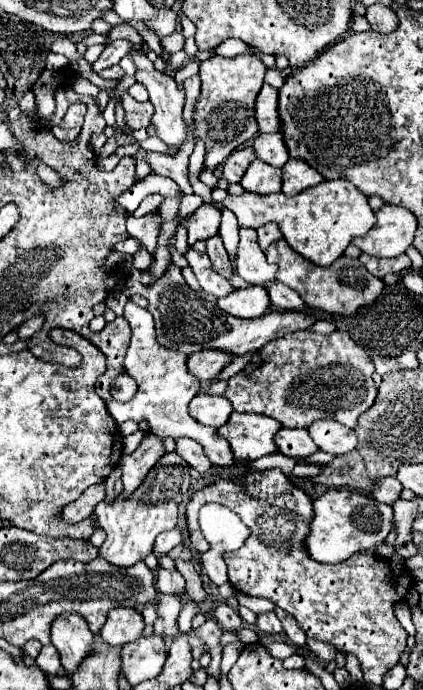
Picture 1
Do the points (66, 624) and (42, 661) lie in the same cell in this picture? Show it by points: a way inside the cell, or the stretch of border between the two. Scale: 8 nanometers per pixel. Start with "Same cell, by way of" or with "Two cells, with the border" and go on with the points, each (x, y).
Two cells, with the border (51, 644), (52, 646), (55, 646), (56, 650), (59, 652), (61, 663), (63, 664), (64, 670), (67, 670), (68, 676)

